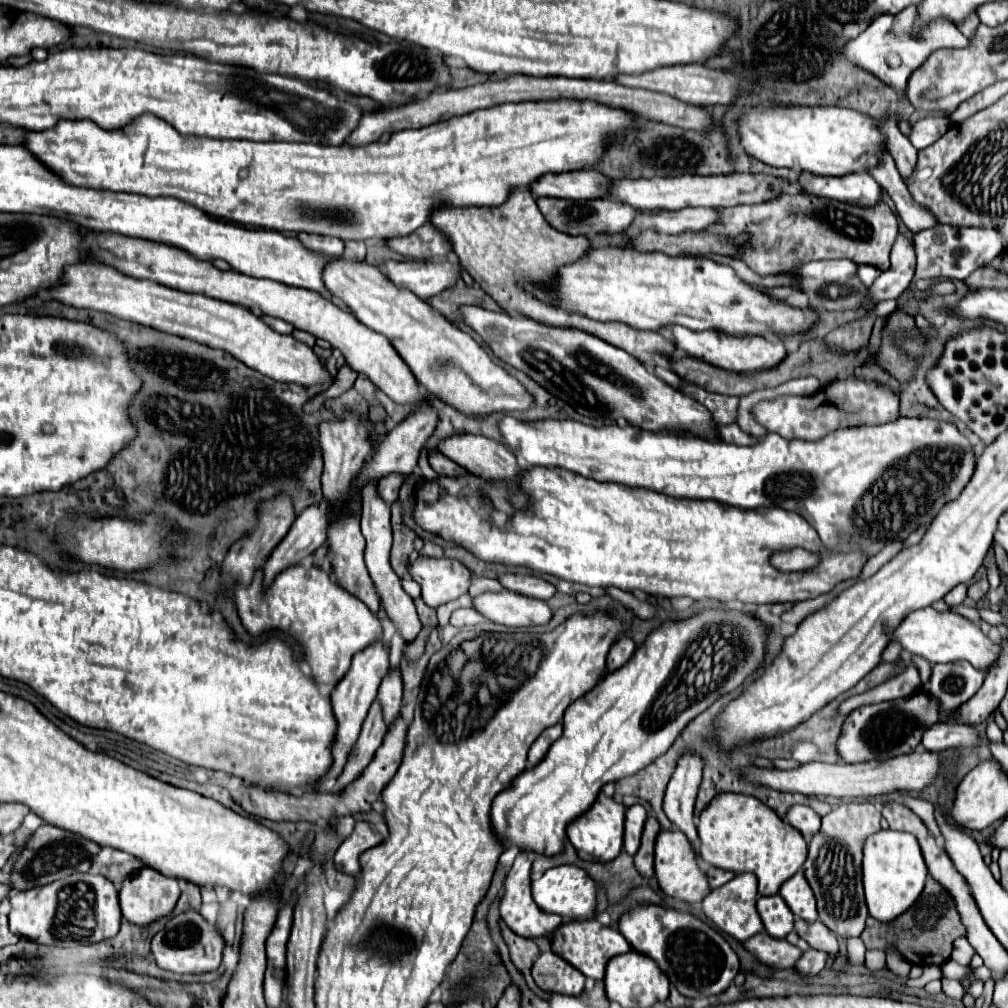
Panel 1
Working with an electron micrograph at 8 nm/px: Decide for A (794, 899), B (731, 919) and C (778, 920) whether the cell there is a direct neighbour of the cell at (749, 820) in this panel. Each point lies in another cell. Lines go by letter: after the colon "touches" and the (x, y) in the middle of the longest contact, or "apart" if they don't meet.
A: touches (787, 879)
B: touches (755, 878)
C: touches (768, 895)

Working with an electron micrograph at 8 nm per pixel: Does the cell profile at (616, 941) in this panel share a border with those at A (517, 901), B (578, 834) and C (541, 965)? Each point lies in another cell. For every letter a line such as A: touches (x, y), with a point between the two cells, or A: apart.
A: touches (559, 925)
B: apart
C: touches (569, 963)

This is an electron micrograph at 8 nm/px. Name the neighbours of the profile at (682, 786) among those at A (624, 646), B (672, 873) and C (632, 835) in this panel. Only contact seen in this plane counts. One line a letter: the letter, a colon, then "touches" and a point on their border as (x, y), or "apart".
A: apart
B: touches (687, 839)
C: apart

